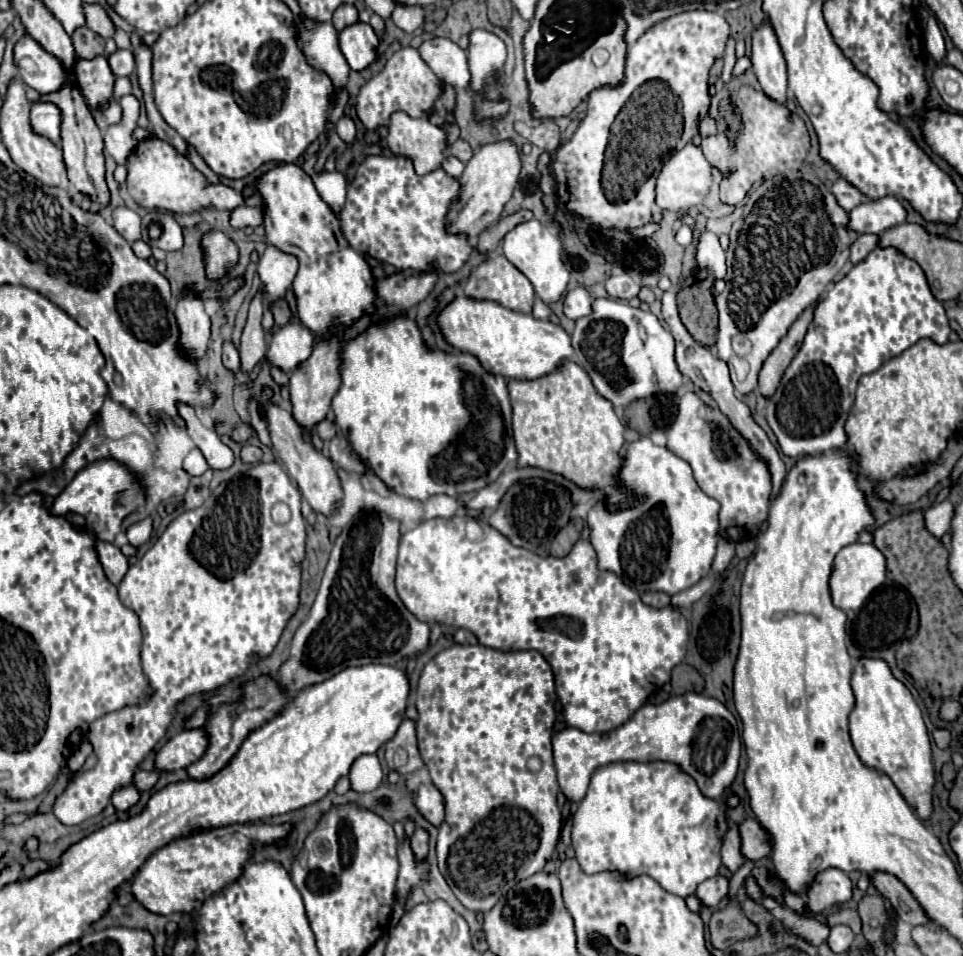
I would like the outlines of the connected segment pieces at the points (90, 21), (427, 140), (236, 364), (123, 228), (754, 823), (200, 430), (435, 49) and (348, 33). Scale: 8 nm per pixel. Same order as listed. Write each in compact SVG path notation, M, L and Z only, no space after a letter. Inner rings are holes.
M83 2L83 11L86 18L86 26L89 29L95 30L103 38L111 38L115 34L111 18L99 3L88 4Z
M395 112L389 122L387 146L395 156L409 158L419 176L425 176L441 168L447 150L447 134L443 128L435 128L427 116L409 118L403 112Z
M225 342L225 344L223 344L223 366L225 366L227 370L231 370L233 374L241 368L239 352L237 352L237 348L235 348L231 342Z
M121 206L121 208L113 210L113 228L129 244L133 244L135 240L141 238L141 218L133 210L129 210L127 206Z
M747 818L741 822L741 842L743 856L749 860L759 860L771 854L771 836L757 818Z
M177 402L177 414L183 418L187 426L189 438L197 444L197 448L203 452L209 468L213 470L225 470L233 464L235 456L233 452L219 440L219 436L201 424L201 420L195 414L195 408L183 402Z
M431 38L419 46L419 54L439 80L455 88L469 88L467 54L455 42L447 38Z
M355 22L339 32L339 46L347 64L353 70L363 70L375 62L379 38L369 24Z

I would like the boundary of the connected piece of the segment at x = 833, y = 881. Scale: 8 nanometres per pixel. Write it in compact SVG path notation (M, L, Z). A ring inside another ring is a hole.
M827 868L823 872L819 872L813 880L813 884L807 888L805 896L805 912L811 914L821 914L827 908L835 906L835 904L843 904L851 900L851 890L853 884L847 878L845 872L835 870L835 868Z

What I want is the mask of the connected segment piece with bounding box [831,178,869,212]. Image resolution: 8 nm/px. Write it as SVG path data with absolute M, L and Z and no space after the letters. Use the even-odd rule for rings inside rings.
M839 178L839 180L833 184L831 190L833 190L837 202L839 202L839 204L843 206L843 210L847 210L847 212L851 212L855 206L859 206L859 204L863 204L863 202L869 200L859 188L851 186L845 178Z

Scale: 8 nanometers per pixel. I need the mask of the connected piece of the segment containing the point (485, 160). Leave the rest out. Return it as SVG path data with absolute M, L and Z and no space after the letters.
M511 140L485 144L479 148L473 158L467 162L463 176L459 178L459 198L451 202L449 212L445 216L445 232L463 234L469 240L477 240L477 236L499 220L503 206L509 202L517 180L519 180L521 160L519 148Z

